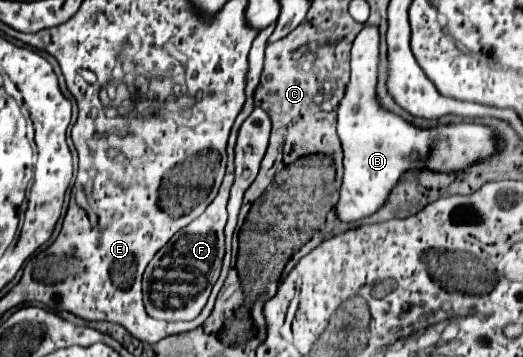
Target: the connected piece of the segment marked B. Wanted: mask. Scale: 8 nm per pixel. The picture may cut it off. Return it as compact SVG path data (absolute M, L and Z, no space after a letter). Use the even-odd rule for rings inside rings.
M365 26L355 42L353 42L353 50L351 50L351 80L345 92L345 98L339 104L339 122L337 122L337 134L341 138L343 144L343 166L345 166L345 174L343 174L343 186L341 186L341 196L339 196L339 204L337 204L337 212L339 218L345 222L355 222L361 220L373 212L377 212L377 208L387 200L391 188L397 184L399 176L407 170L407 168L435 168L439 172L453 172L457 168L463 168L469 162L481 160L491 156L491 152L495 152L497 146L497 138L493 138L491 130L479 124L455 124L455 126L439 126L435 128L435 132L427 132L427 130L419 130L411 124L407 124L405 120L401 120L399 116L379 108L375 96L375 84L377 84L377 56L379 56L379 30L377 26ZM433 136L439 136L441 140L435 142Z

